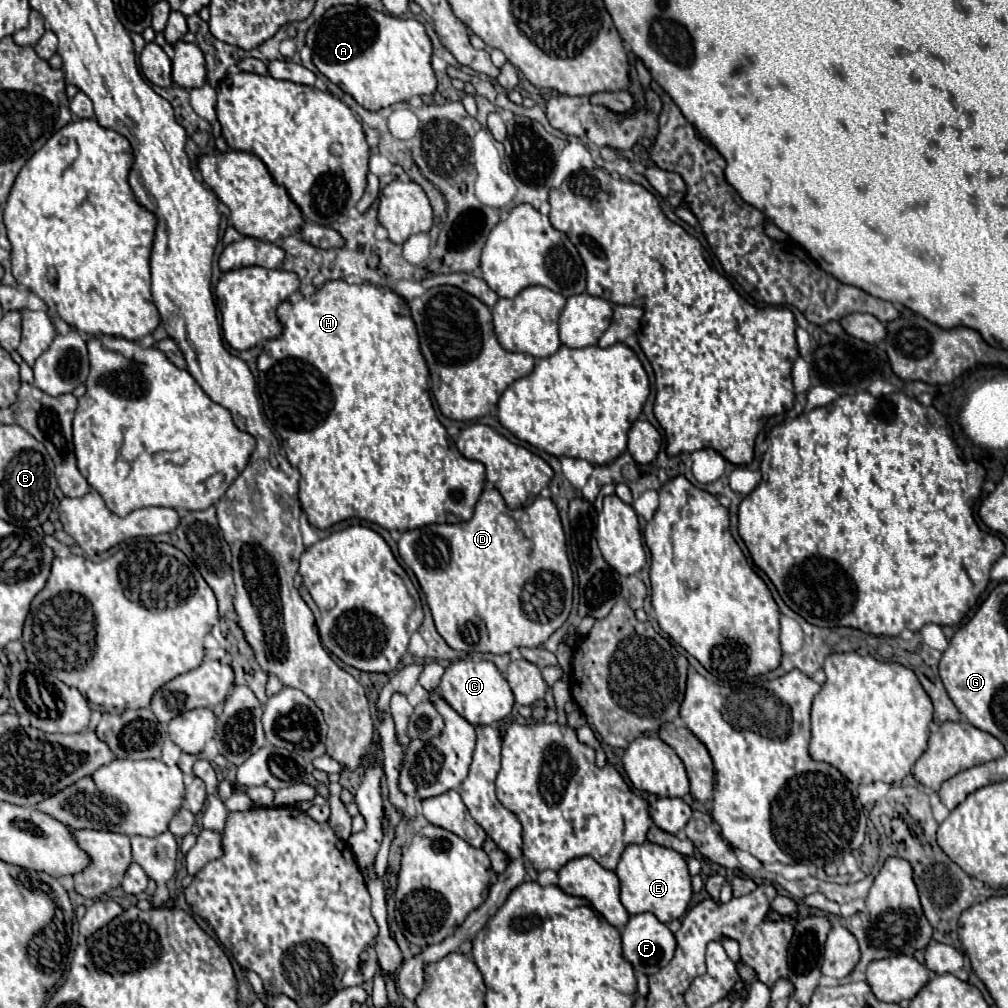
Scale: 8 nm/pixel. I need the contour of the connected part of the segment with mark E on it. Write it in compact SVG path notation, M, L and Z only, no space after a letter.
M644 842L640 846L632 844L624 850L614 872L620 878L620 902L628 914L650 912L660 922L668 924L672 920L678 920L690 904L692 886L686 860L670 848L652 842Z

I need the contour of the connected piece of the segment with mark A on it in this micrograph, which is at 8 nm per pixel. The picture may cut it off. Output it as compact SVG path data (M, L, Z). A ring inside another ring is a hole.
M332 6L308 30L306 46L312 50L314 66L366 110L388 108L436 90L430 66L432 44L414 18L390 16L368 6Z

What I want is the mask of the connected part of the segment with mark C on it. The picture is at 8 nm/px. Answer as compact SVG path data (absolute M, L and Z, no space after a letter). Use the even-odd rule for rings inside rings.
M456 660L452 662L440 680L440 684L430 690L430 702L434 698L444 698L462 718L466 718L472 726L484 726L506 718L514 706L514 694L506 682L506 678L496 670L492 662L480 660Z

